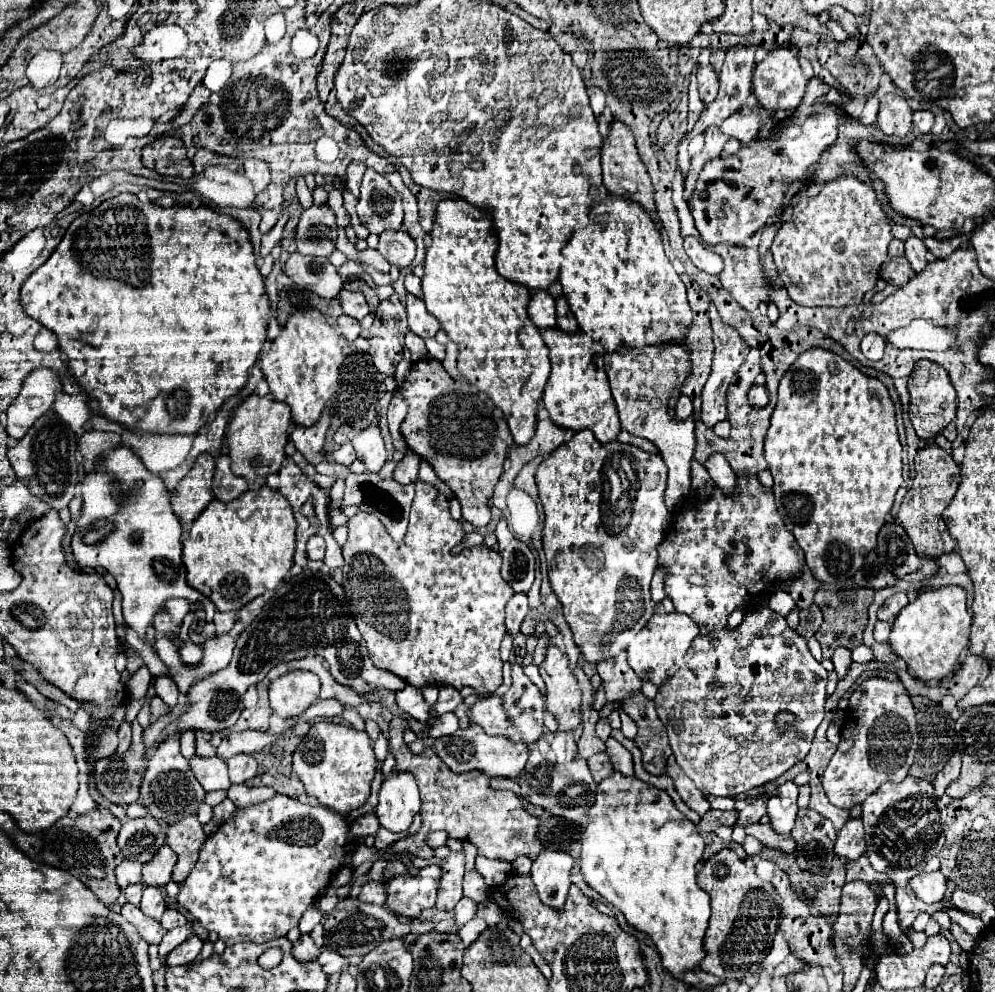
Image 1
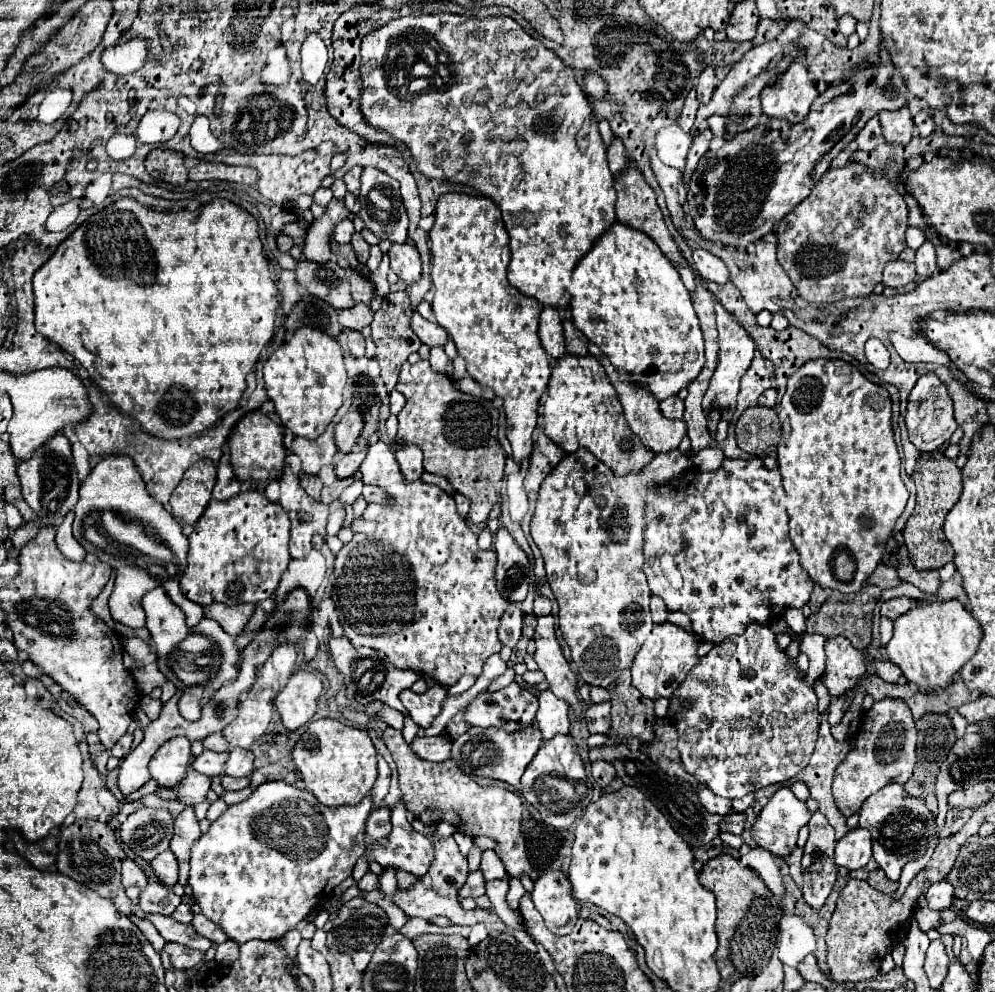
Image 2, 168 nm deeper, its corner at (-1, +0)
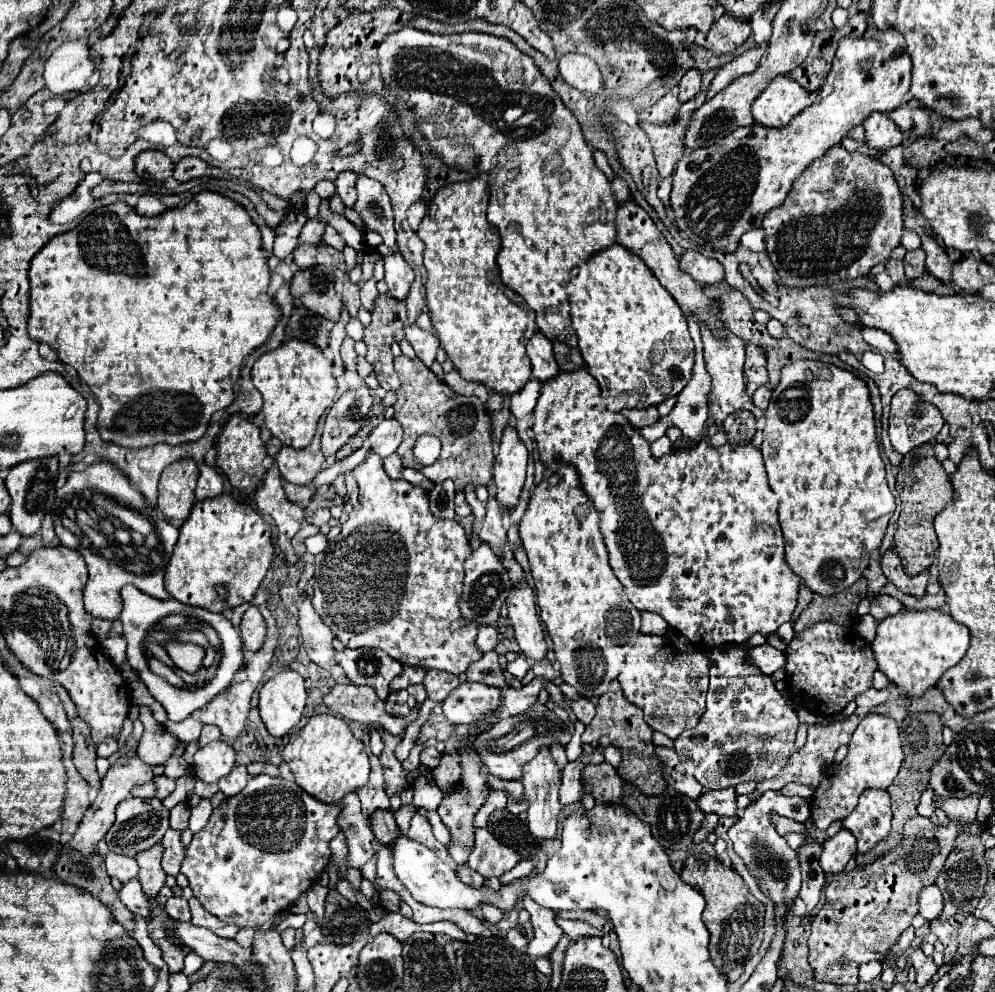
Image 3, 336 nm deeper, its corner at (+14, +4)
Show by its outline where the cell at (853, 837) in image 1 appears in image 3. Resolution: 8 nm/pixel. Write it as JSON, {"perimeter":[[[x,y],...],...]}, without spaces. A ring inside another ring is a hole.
{"perimeter":[[[840,830],[836,836],[828,838],[822,844],[820,866],[826,874],[838,874],[844,870],[850,858],[856,856],[856,838],[848,830]]]}

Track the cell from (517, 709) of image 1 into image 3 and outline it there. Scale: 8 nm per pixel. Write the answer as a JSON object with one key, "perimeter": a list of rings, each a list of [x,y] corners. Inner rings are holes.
{"perimeter":[[[462,682],[442,704],[444,716],[452,724],[468,724],[476,722],[480,714],[488,714],[496,706],[502,706],[504,694],[502,688],[476,684],[476,682]]]}

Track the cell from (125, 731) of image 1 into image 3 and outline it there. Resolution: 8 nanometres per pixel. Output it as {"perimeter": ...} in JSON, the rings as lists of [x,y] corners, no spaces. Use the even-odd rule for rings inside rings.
{"perimeter":[[[106,738],[104,742],[98,744],[98,756],[102,756],[102,758],[112,756],[116,750],[118,750],[118,742],[116,742],[116,738]]]}

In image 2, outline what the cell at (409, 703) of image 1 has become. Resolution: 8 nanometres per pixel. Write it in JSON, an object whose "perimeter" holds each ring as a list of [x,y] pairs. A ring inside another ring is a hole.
{"perimeter":[[[437,684],[429,688],[427,694],[415,694],[413,690],[403,690],[399,698],[403,706],[409,710],[413,722],[419,728],[429,728],[433,718],[441,712],[441,702],[445,700],[445,696],[447,696],[447,688]]]}

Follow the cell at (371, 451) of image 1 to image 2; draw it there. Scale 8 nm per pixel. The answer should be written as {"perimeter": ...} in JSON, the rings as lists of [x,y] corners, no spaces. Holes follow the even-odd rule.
{"perimeter":[[[375,440],[369,444],[367,458],[359,470],[363,482],[379,486],[389,500],[407,500],[407,512],[383,504],[367,506],[363,518],[371,518],[377,524],[375,532],[371,536],[355,534],[335,558],[331,598],[343,610],[339,622],[347,640],[353,646],[381,650],[397,668],[431,676],[447,688],[463,674],[479,676],[485,660],[501,650],[497,626],[509,604],[495,588],[495,552],[477,546],[477,534],[455,512],[455,500],[439,486],[403,480],[395,452],[385,442]]]}

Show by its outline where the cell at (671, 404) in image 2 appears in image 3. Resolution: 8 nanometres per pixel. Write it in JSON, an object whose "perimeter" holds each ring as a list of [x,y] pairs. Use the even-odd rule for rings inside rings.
{"perimeter":[[[648,406],[646,410],[630,410],[630,414],[628,414],[628,420],[630,420],[630,424],[634,428],[642,428],[642,426],[654,424],[658,418],[660,418],[660,414],[658,414],[656,406]]]}

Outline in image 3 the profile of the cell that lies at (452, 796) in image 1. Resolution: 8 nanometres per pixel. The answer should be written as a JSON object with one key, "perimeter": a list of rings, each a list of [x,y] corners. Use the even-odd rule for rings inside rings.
{"perimeter":[[[378,730],[378,732],[380,732],[382,742],[384,742],[384,750],[382,750],[382,754],[380,754],[380,762],[382,762],[382,766],[384,766],[386,792],[388,792],[388,796],[396,796],[396,794],[400,794],[400,792],[406,790],[406,788],[412,788],[412,786],[414,786],[414,780],[416,780],[420,774],[424,774],[428,768],[424,768],[424,766],[420,764],[416,770],[408,772],[408,770],[402,766],[402,762],[396,758],[396,754],[394,754],[394,750],[396,750],[396,746],[398,746],[398,736],[392,736],[392,734],[386,732],[386,730]]]}

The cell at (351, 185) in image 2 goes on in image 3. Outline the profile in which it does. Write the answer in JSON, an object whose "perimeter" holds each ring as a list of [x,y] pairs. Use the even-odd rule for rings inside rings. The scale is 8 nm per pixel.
{"perimeter":[[[346,172],[346,174],[340,174],[336,180],[334,180],[334,186],[336,186],[336,192],[338,196],[342,198],[342,202],[346,206],[354,206],[356,202],[356,190],[354,190],[354,182],[356,182],[356,174],[354,172]]]}

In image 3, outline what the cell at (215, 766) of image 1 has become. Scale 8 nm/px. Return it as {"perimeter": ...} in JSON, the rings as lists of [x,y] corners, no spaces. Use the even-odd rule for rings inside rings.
{"perimeter":[[[234,766],[228,776],[220,778],[218,786],[220,786],[220,790],[222,790],[226,796],[234,796],[234,794],[238,794],[238,792],[246,786],[248,778],[250,778],[250,776],[248,776],[248,772],[246,772],[246,766]]]}

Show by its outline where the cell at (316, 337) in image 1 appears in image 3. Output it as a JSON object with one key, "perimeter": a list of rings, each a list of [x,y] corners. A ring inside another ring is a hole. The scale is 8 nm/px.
{"perimeter":[[[300,340],[282,342],[276,350],[262,354],[252,366],[252,384],[264,398],[262,416],[266,428],[284,446],[306,448],[316,434],[316,426],[336,396],[332,364],[318,346]]]}

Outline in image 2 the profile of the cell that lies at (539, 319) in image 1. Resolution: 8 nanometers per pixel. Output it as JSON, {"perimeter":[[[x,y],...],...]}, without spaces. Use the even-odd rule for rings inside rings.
{"perimeter":[[[543,308],[541,322],[539,322],[539,338],[543,350],[551,360],[559,360],[565,354],[565,340],[563,340],[563,324],[557,310]]]}

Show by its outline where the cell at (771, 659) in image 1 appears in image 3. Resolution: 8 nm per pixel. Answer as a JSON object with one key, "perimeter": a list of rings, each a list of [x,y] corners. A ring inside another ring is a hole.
{"perimeter":[[[744,644],[708,650],[706,658],[710,668],[706,712],[700,716],[694,728],[684,730],[684,734],[674,740],[674,750],[680,756],[686,772],[694,776],[706,790],[722,790],[740,782],[762,782],[766,778],[774,778],[786,766],[794,750],[798,730],[796,710],[788,706],[784,696],[776,690],[772,678],[762,674],[760,668],[750,662],[750,648],[746,648]]]}

